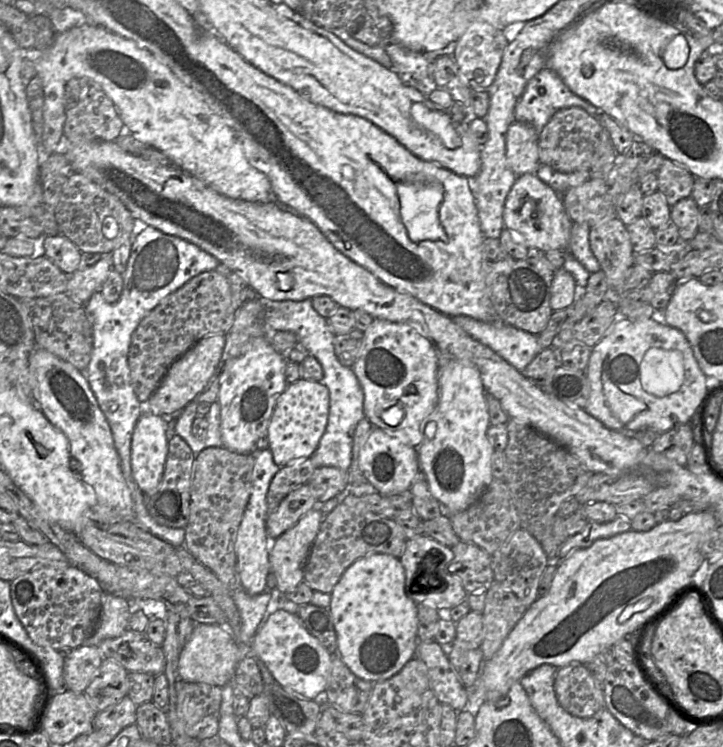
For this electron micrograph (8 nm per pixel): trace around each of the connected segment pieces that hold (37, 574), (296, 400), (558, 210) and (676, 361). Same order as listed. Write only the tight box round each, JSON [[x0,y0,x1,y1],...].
[[10,565,104,650],[267,378,329,467],[504,173,573,253],[640,348,684,398]]

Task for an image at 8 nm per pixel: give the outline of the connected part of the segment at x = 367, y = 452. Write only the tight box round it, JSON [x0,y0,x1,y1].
[359,427,420,494]

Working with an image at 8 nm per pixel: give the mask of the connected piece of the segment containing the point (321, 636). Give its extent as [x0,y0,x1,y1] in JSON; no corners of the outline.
[297,603,337,655]

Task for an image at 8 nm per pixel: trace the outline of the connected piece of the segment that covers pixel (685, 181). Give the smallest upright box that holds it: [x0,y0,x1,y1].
[656,158,695,206]

